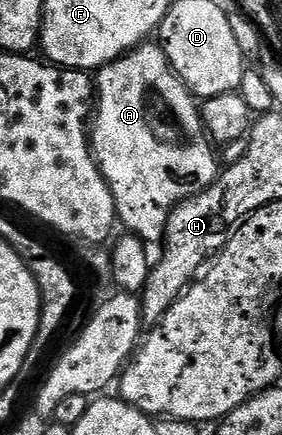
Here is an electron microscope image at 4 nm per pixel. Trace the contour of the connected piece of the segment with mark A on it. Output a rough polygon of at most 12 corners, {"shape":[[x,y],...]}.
{"shape":[[158,43],[94,77],[91,150],[147,246],[221,163]]}

